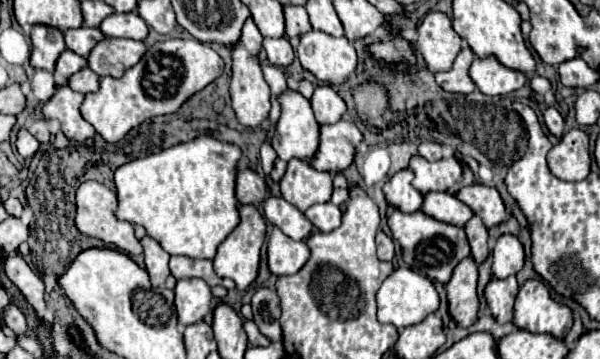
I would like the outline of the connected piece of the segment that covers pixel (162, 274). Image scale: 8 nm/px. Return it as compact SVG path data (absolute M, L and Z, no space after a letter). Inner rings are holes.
M144 237L140 239L142 247L144 247L144 259L146 259L146 271L150 273L150 281L154 287L164 287L166 277L170 275L168 269L168 253L158 245L158 241L154 241L152 237Z

